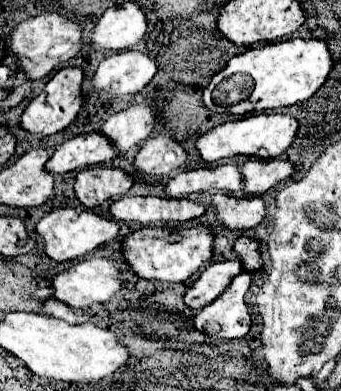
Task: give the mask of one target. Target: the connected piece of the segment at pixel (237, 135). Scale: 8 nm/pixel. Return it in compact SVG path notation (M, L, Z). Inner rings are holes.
M271 113L271 115L251 115L245 119L235 119L235 121L227 121L223 125L213 127L211 131L207 131L205 135L201 135L195 141L197 153L205 163L215 163L219 159L227 159L227 157L261 157L261 159L273 159L279 153L283 153L295 139L297 133L297 121L291 115L279 115L279 113Z

